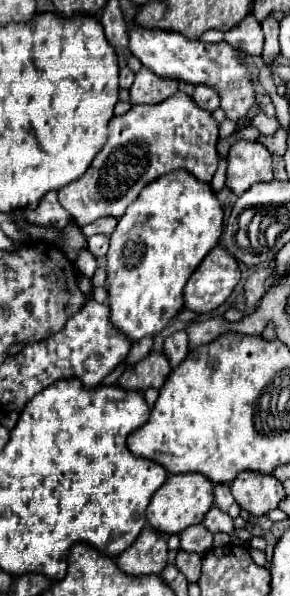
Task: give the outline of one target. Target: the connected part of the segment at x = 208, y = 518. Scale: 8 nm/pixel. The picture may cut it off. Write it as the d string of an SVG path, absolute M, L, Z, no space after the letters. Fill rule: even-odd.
M212 506L212 508L206 512L202 524L204 524L210 532L214 532L214 534L216 534L216 532L226 532L226 534L232 536L232 530L234 530L232 518L230 518L228 514L224 514L222 510L218 510L216 506Z

